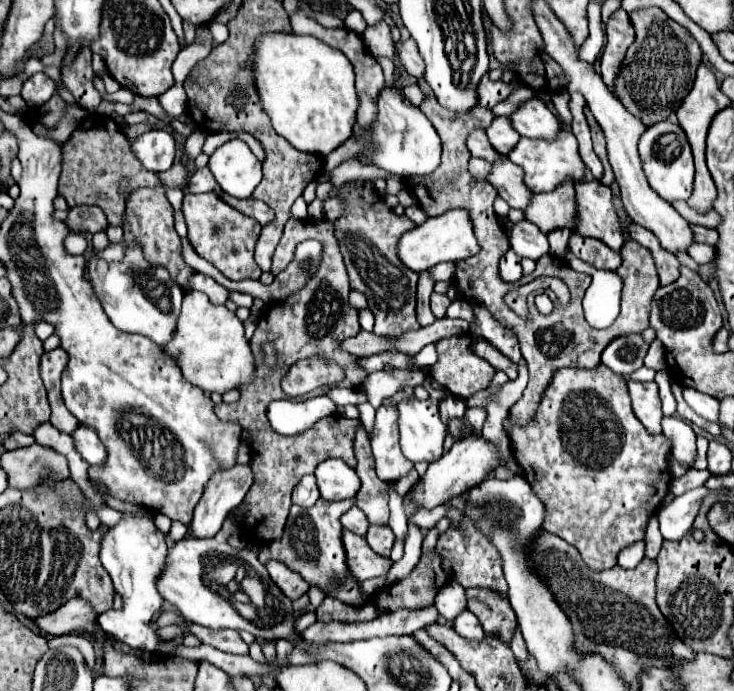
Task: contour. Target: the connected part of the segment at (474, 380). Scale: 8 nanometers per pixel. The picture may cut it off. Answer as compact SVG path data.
M463 334L461 338L443 338L441 342L435 342L437 350L437 362L431 366L431 376L435 382L439 382L445 390L449 390L457 398L469 398L477 390L483 390L491 384L491 378L495 376L495 368L489 366L483 358L473 354L471 350L471 334Z

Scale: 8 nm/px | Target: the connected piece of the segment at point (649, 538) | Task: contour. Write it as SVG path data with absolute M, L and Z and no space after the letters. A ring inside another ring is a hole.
M653 516L651 522L649 522L649 526L647 526L647 536L645 536L647 548L645 548L645 556L651 558L651 560L657 558L657 554L659 554L659 550L661 550L661 542L663 542L663 536L661 536L661 532L659 532L657 516Z

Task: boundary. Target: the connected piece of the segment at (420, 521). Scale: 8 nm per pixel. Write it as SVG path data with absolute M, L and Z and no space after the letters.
M443 504L435 507L432 510L419 509L413 518L408 521L413 522L420 528L426 527L426 529L433 528L437 522L442 519L445 514L450 510L449 504Z

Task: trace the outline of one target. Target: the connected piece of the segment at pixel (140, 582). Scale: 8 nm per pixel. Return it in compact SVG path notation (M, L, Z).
M123 514L123 520L117 526L109 528L101 544L101 562L113 580L115 592L123 598L123 608L101 614L99 626L103 628L105 634L119 638L131 648L143 652L159 652L165 658L175 660L179 658L175 652L179 642L161 640L157 632L151 628L153 614L159 612L163 606L163 598L157 592L157 578L161 578L165 570L165 558L167 558L167 544L163 534L157 532L153 520L135 514Z

